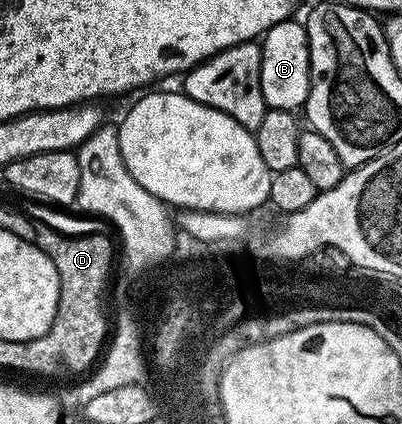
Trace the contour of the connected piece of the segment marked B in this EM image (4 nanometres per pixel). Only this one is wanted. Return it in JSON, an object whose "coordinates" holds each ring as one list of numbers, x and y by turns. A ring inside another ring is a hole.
{"coordinates":[[292,17,273,25,261,37,261,93,268,108,298,112,309,97,311,58,306,26]]}

